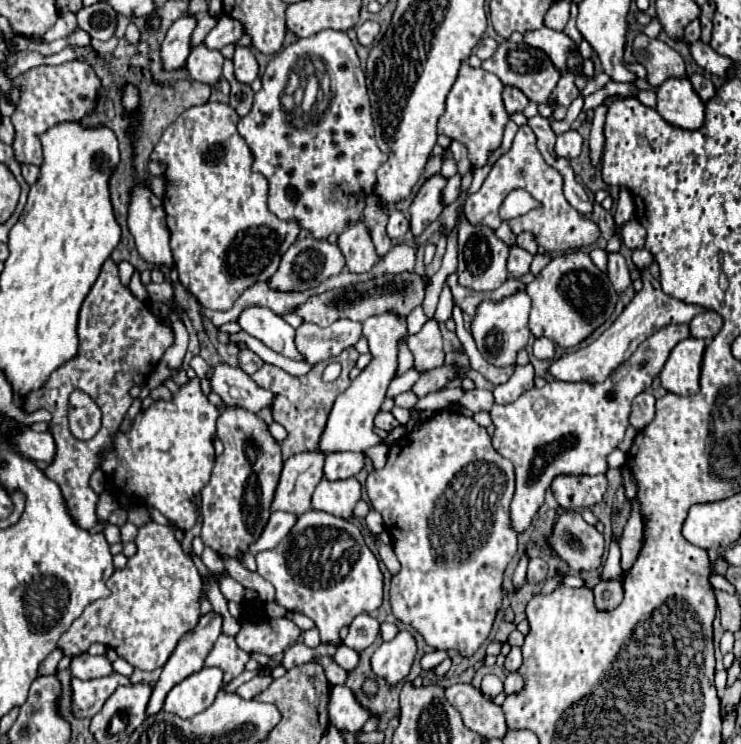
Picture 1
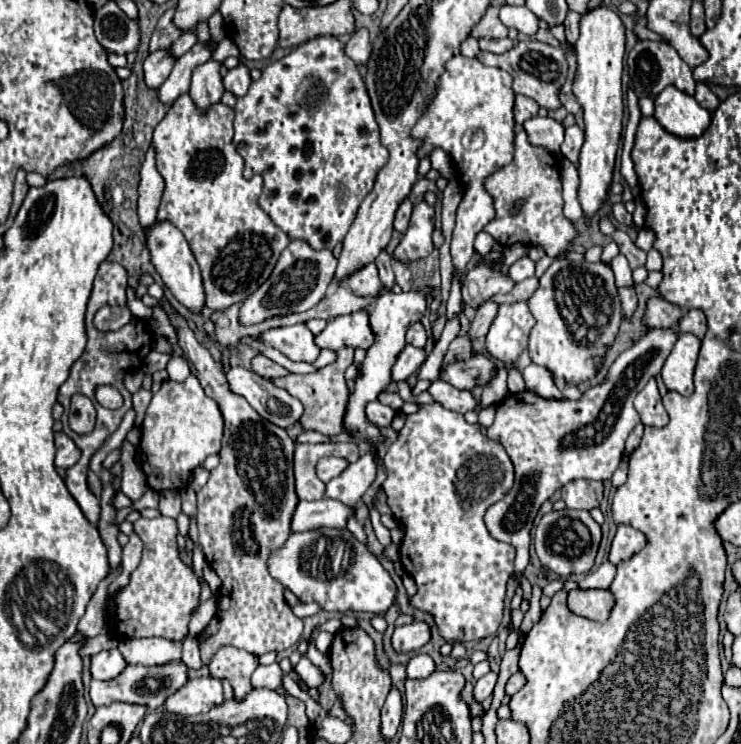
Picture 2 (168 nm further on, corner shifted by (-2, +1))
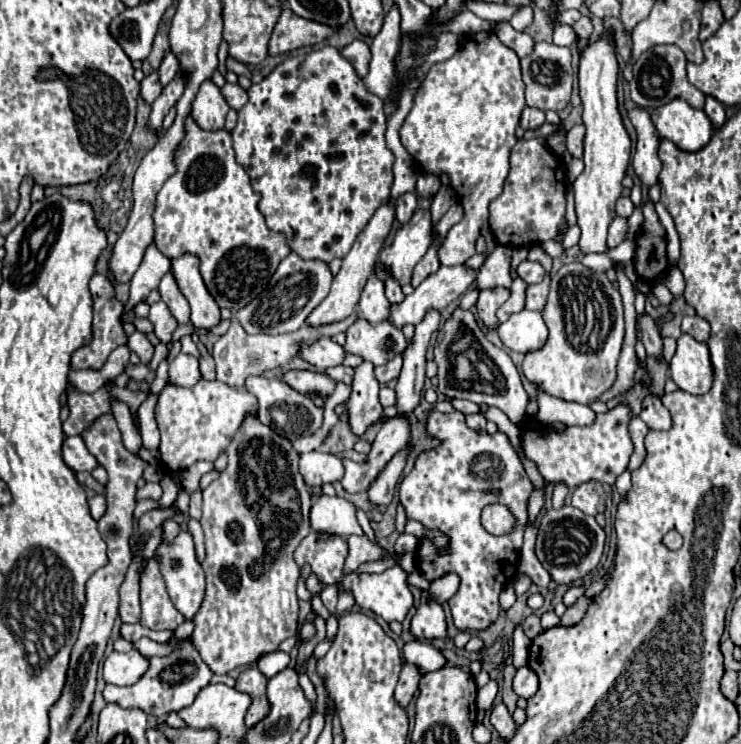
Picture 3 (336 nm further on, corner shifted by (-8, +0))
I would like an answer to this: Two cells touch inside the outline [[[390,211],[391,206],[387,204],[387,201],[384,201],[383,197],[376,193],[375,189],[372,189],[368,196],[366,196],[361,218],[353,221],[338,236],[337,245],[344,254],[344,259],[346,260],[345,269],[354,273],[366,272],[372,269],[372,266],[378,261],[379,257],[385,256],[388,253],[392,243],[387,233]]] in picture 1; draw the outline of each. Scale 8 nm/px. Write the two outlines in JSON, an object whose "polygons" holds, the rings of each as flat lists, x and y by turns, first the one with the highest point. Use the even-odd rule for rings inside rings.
{"polygons":[[[372,189,366,196,361,218,364,219,379,257,388,253,392,243,387,233,390,211,391,206,387,204,387,201,384,201,383,197]],[[363,218,353,221,338,236,338,248,346,260,345,269,361,273,371,270,379,256]]]}

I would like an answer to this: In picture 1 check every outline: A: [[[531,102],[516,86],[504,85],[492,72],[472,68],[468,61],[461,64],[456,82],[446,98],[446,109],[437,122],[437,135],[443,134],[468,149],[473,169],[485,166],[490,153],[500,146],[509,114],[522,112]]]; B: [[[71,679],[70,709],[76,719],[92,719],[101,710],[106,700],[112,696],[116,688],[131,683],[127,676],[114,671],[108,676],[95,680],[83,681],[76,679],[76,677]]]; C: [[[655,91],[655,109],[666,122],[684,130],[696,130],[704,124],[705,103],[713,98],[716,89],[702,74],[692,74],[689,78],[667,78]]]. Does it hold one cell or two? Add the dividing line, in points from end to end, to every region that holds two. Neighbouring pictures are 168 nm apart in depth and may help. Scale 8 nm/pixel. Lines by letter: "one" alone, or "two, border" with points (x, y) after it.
A: two, border (504, 85), (500, 95), (508, 115)
B: one
C: two, border (689, 78), (694, 91), (705, 102)

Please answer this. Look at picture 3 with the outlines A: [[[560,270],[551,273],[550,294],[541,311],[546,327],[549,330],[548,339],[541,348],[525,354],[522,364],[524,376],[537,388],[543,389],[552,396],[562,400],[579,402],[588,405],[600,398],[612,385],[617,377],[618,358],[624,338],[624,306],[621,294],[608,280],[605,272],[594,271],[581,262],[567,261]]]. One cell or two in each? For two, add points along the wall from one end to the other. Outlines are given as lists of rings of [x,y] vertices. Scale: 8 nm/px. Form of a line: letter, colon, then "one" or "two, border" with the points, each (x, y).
A: one

